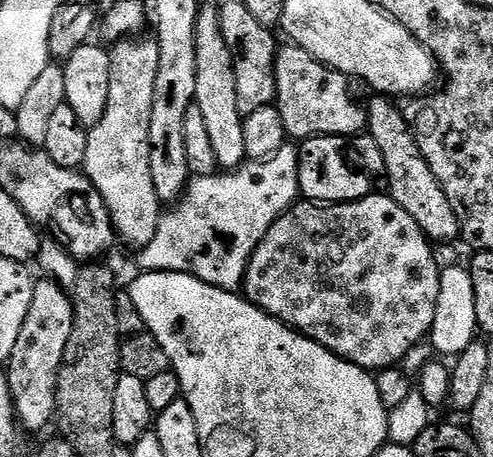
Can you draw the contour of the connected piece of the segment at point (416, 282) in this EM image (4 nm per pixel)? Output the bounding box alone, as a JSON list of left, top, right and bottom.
[242,194,441,370]

